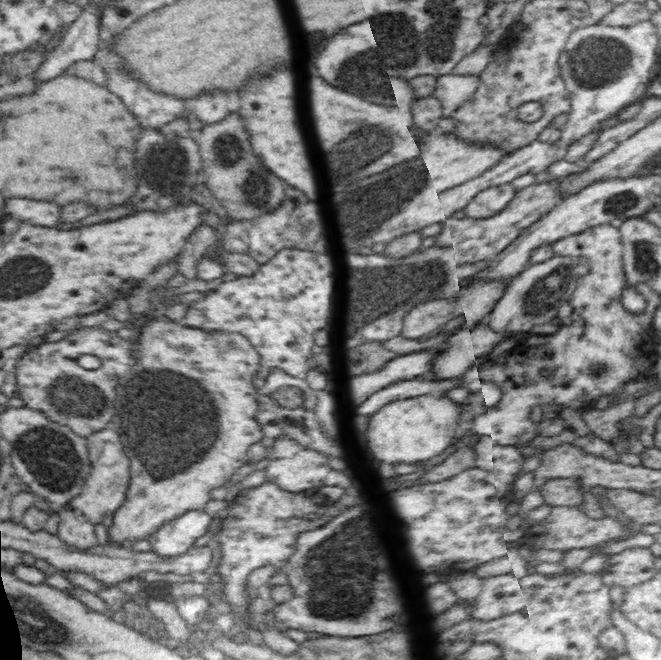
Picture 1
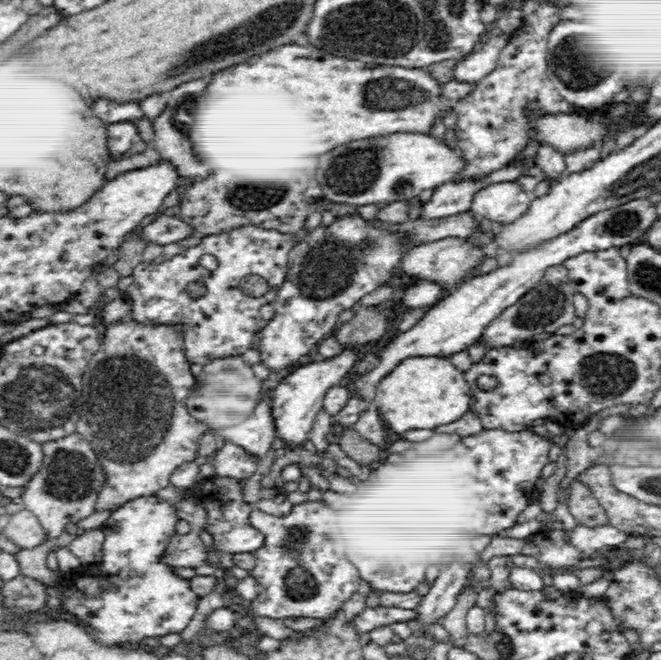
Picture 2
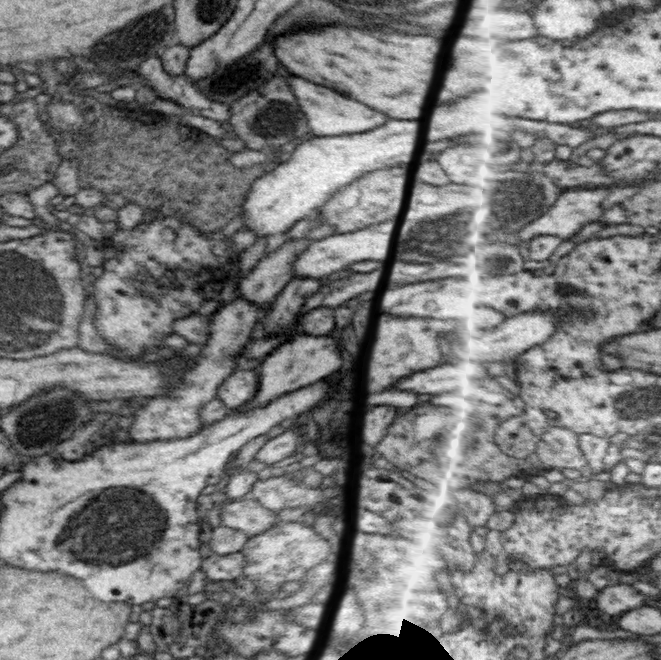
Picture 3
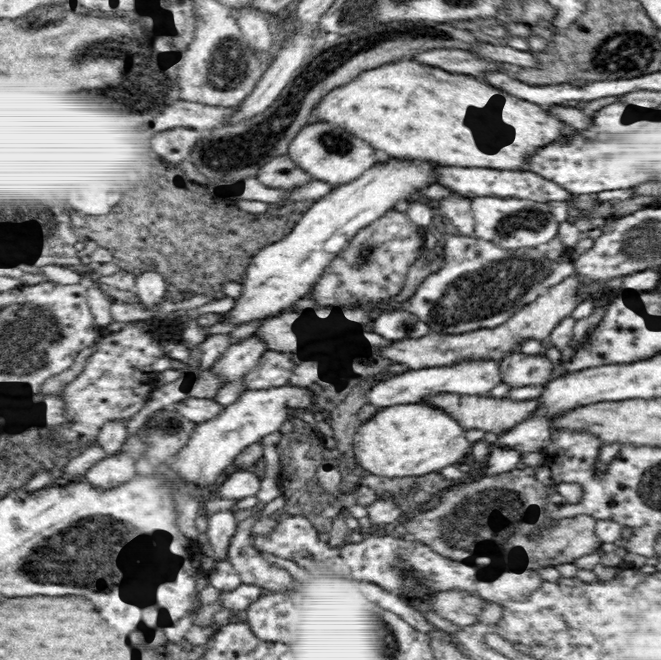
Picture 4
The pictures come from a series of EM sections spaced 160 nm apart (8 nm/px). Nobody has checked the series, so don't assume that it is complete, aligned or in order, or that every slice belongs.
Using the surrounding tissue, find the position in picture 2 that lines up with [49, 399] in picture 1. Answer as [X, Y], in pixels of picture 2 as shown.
[22, 402]

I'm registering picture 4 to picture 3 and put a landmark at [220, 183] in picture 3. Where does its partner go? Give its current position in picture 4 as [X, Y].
[239, 251]

